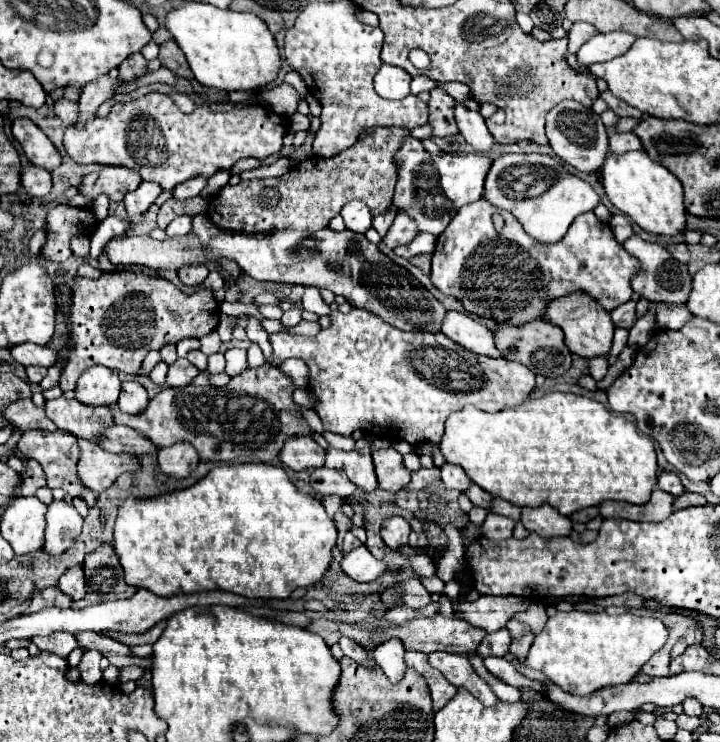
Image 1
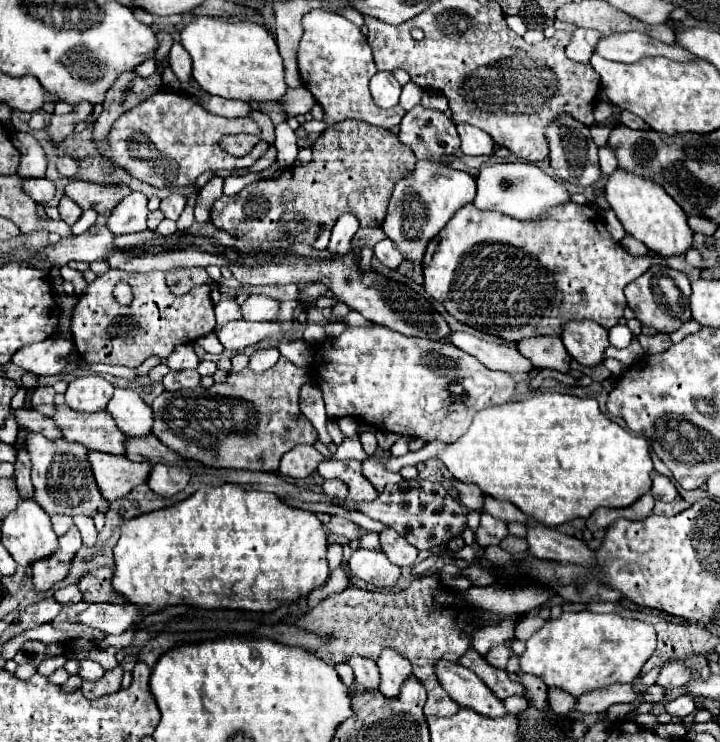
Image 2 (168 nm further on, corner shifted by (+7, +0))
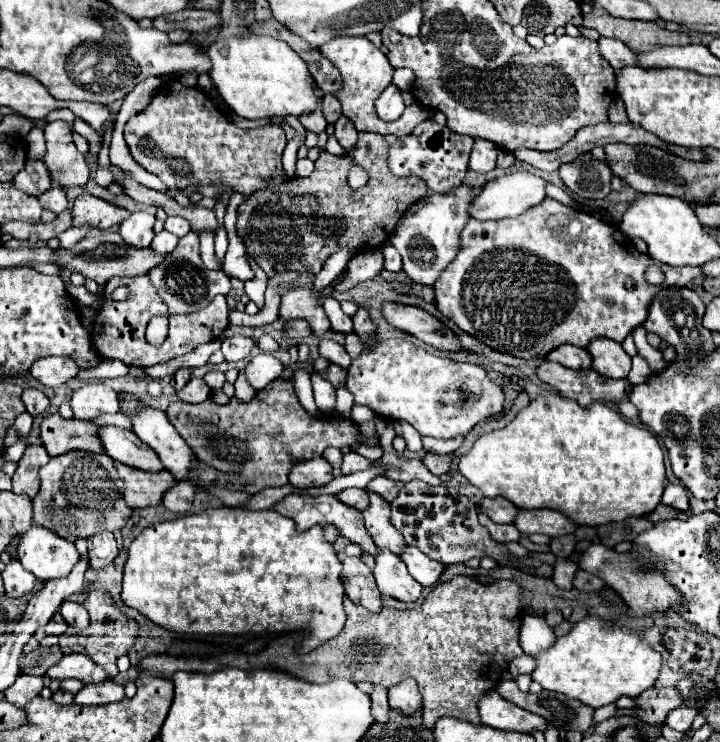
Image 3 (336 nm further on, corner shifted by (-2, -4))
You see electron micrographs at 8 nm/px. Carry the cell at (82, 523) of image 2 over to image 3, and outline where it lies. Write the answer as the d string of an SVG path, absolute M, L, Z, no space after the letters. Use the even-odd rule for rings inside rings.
M98 532L92 538L88 538L88 554L90 554L90 566L96 570L110 564L118 556L114 534Z

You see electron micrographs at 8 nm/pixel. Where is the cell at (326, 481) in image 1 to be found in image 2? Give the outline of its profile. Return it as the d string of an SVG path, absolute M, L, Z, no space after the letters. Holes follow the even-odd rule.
M325 480L321 488L323 488L325 494L337 496L337 498L345 498L347 496L347 486L341 480Z

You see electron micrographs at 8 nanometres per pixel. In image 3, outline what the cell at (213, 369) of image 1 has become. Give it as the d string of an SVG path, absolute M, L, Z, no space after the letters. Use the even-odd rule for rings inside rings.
M214 370L214 372L208 372L206 376L204 376L204 382L210 386L210 390L220 390L222 388L222 384L224 384L224 372L220 372L220 370Z

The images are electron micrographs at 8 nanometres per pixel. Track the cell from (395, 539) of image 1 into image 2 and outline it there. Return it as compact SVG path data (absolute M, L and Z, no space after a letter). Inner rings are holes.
M387 528L379 536L381 536L381 550L393 564L411 566L415 562L419 550L415 550L415 546L411 546L401 534L395 534L395 530Z

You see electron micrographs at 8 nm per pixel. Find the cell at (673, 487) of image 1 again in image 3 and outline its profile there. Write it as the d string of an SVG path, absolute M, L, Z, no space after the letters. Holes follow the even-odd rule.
M668 484L666 490L664 490L664 496L662 496L662 502L666 506L672 506L672 508L680 510L680 512L688 512L688 492L682 486Z

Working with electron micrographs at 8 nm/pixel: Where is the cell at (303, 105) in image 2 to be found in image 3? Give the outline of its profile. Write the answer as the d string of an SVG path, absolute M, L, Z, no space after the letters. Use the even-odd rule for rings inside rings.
M318 106L318 110L312 112L310 116L302 116L300 122L304 124L306 130L310 130L310 132L314 132L314 134L320 134L320 132L326 130L326 120L324 120L324 116L322 116L320 106Z

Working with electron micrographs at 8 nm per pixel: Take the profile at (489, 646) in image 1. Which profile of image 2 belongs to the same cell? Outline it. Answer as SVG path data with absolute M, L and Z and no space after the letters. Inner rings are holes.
M497 644L493 646L487 654L485 654L485 660L495 666L495 668L505 668L507 666L507 660L509 660L509 648L505 644Z

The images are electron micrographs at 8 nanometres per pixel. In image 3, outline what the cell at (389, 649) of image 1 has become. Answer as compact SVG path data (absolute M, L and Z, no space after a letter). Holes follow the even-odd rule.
M410 678L388 690L388 702L390 708L400 710L406 716L412 716L422 708L422 696L418 692L416 682L412 682Z

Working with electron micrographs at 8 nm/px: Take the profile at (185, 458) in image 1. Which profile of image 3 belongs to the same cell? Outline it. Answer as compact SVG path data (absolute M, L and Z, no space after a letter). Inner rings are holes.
M180 480L180 482L176 482L176 486L172 486L164 494L162 504L166 506L166 510L170 510L174 514L186 514L192 508L194 494L196 494L196 488L190 482Z

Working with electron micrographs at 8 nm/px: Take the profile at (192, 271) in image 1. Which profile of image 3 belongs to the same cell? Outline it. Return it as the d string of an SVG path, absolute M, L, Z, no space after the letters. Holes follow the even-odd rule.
M188 232L184 238L180 238L176 250L170 252L166 262L160 262L160 266L154 266L148 272L152 286L156 286L160 298L172 310L172 314L192 314L196 310L202 310L212 302L218 294L230 292L230 276L222 270L208 270L200 258L200 240L198 234Z

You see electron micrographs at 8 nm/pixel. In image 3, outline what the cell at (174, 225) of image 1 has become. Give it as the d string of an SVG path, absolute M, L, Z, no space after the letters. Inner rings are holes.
M162 230L160 234L154 236L154 240L152 240L150 246L152 246L158 254L170 254L170 252L176 248L176 242L178 242L178 238L176 238L174 234Z

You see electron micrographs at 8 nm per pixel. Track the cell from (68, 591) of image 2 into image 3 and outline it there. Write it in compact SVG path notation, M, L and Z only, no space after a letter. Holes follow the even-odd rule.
M62 602L62 606L60 606L60 614L62 614L62 618L70 624L70 626L74 626L76 630L84 630L86 626L88 626L88 612L86 612L86 608L82 606L82 604L78 604L78 602Z

